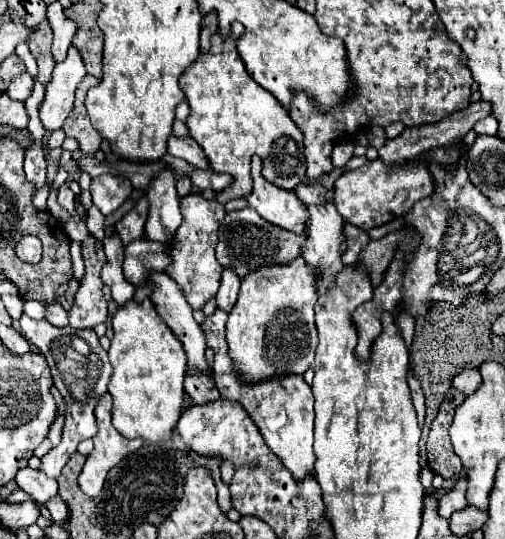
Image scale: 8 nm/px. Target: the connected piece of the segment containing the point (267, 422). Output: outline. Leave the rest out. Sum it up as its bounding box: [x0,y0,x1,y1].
[201,310,315,480]

